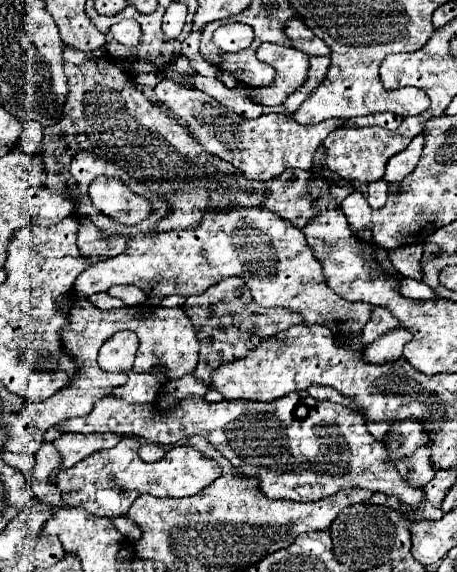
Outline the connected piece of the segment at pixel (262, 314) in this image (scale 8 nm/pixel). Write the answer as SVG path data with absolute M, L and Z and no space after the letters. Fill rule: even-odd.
M239 277L225 279L225 281L217 283L217 285L213 285L213 289L207 289L203 295L187 297L183 309L185 309L187 317L193 321L193 325L199 331L201 351L199 351L199 365L195 369L195 377L203 379L205 385L209 385L211 373L221 363L233 361L235 357L241 357L243 353L249 353L249 349L253 349L253 345L257 345L265 337L271 337L273 333L279 333L281 329L303 323L303 315L297 315L297 311L289 311L285 307L265 309L265 307L257 305L253 301L249 289L245 287L245 283ZM231 317L241 317L243 321L233 325ZM217 321L225 321L225 323L217 323Z

